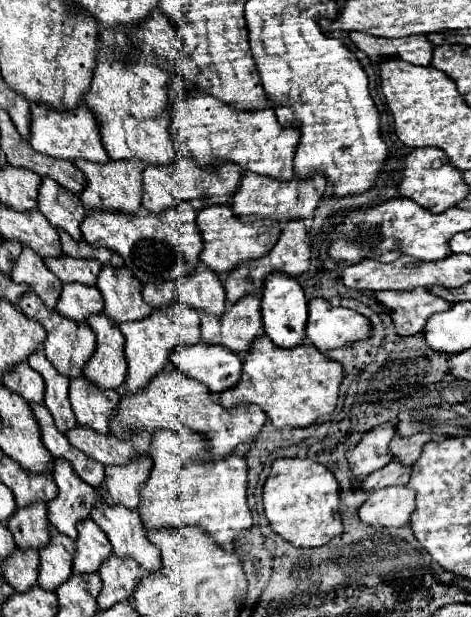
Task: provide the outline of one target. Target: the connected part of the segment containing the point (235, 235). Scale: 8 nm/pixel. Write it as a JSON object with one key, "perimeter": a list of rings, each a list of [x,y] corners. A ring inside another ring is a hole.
{"perimeter":[[[209,203],[207,207],[197,213],[197,227],[201,231],[203,239],[203,253],[201,261],[213,269],[217,275],[225,275],[231,269],[235,269],[241,263],[247,263],[249,259],[259,259],[267,255],[273,245],[277,243],[281,235],[281,225],[275,223],[275,219],[259,219],[255,223],[243,223],[235,219],[237,215],[233,213],[229,203]]]}

